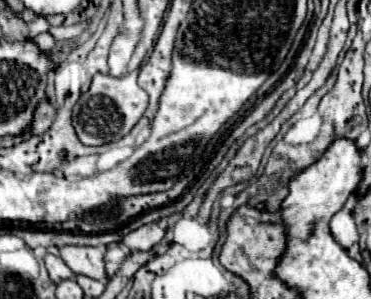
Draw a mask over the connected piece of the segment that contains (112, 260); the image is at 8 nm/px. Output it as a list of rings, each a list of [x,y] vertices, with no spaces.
[[[117,244],[107,246],[107,254],[105,254],[107,276],[115,276],[117,274],[117,268],[121,268],[121,264],[125,262],[125,258],[127,258],[127,254]]]

